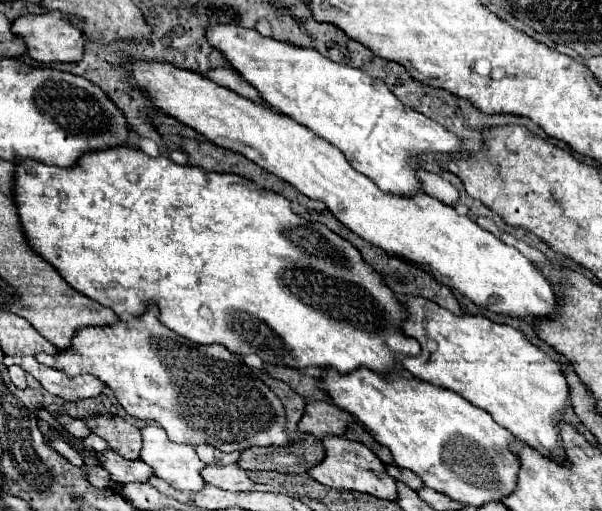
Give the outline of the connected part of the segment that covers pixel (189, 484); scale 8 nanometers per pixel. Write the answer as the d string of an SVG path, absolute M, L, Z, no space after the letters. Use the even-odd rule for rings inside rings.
M149 424L149 426L141 428L141 436L143 436L141 460L153 468L153 474L157 478L165 480L167 484L171 484L177 490L201 490L205 486L205 482L201 480L201 474L199 474L201 468L205 466L205 462L199 460L193 446L171 442L167 438L167 432L161 426L155 426L155 424Z

